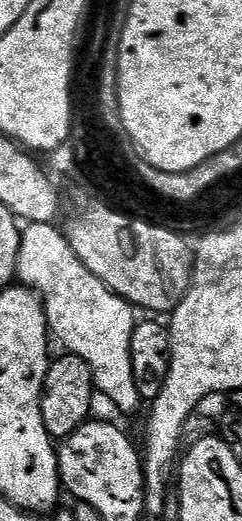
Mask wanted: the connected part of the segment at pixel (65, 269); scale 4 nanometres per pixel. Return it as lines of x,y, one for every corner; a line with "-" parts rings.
28,223
21,233
19,262
17,263
18,279
26,286
37,291
45,306
45,317
52,337
66,347
68,353
83,358
92,368
93,383
96,391
101,393
119,411
133,413
143,401
135,384
134,370
131,365
131,334
137,323
136,311
121,296
117,296
105,283
92,274
87,266
80,262
78,255
71,250
68,237
56,229
57,226
47,223

